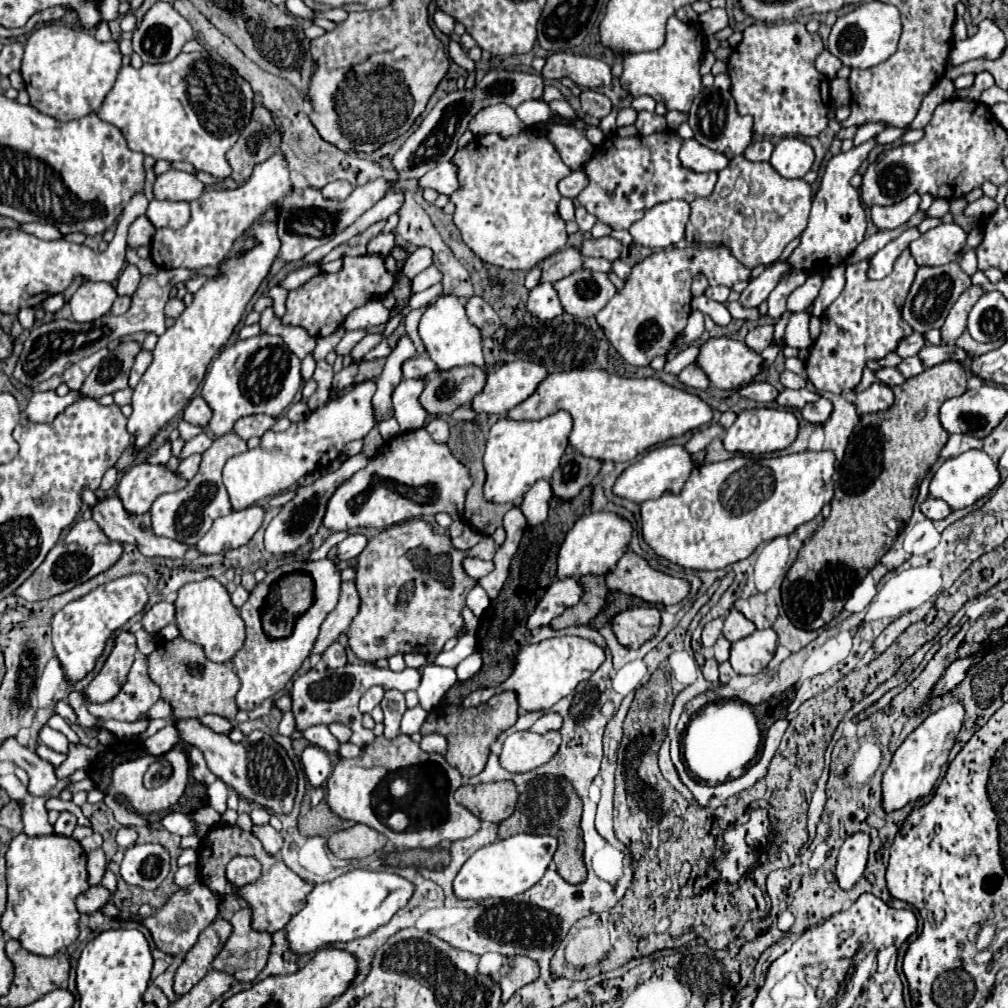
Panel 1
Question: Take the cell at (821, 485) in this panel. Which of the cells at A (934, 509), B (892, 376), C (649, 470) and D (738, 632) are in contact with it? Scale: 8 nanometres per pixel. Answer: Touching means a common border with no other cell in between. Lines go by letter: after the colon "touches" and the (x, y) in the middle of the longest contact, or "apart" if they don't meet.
A: apart
B: apart
C: touches (670, 490)
D: apart

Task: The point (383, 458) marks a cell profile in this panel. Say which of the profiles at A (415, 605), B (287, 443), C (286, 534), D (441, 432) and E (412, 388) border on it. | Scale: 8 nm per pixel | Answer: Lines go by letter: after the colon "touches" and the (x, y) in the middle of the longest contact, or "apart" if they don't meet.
A: touches (400, 522)
B: apart
C: touches (335, 491)
D: touches (432, 438)
E: touches (412, 430)

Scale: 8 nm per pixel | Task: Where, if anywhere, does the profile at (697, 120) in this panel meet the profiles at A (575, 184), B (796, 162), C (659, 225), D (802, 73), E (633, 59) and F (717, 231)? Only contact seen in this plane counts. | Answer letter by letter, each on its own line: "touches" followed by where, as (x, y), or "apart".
A: apart
B: apart
C: apart
D: touches (742, 114)
E: touches (693, 100)
F: touches (736, 156)

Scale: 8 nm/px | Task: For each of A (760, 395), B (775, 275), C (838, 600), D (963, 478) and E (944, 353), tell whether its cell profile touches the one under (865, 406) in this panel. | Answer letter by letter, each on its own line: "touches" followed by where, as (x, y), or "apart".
A: apart
B: apart
C: touches (882, 410)
D: apart
E: apart

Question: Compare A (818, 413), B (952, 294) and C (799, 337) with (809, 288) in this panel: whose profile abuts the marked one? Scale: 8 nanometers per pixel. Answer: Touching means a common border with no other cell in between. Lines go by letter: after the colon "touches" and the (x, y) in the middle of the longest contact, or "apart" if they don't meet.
A: apart
B: apart
C: touches (798, 312)

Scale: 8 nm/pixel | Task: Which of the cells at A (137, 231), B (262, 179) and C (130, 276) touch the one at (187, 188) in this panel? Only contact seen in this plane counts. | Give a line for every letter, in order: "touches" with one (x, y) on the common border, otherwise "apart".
A: apart
B: touches (200, 196)
C: apart

